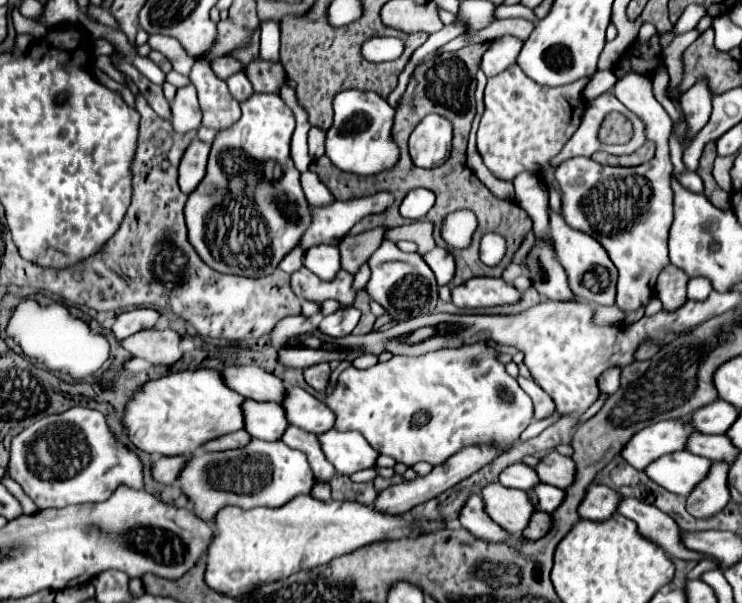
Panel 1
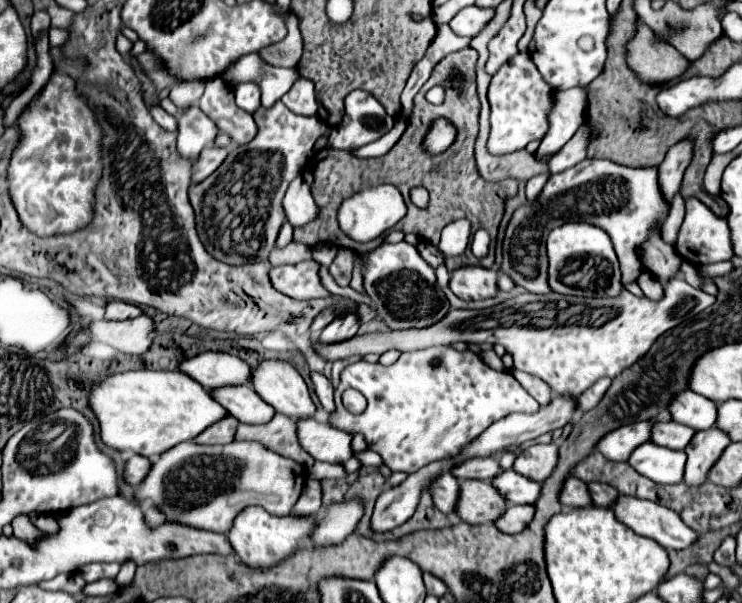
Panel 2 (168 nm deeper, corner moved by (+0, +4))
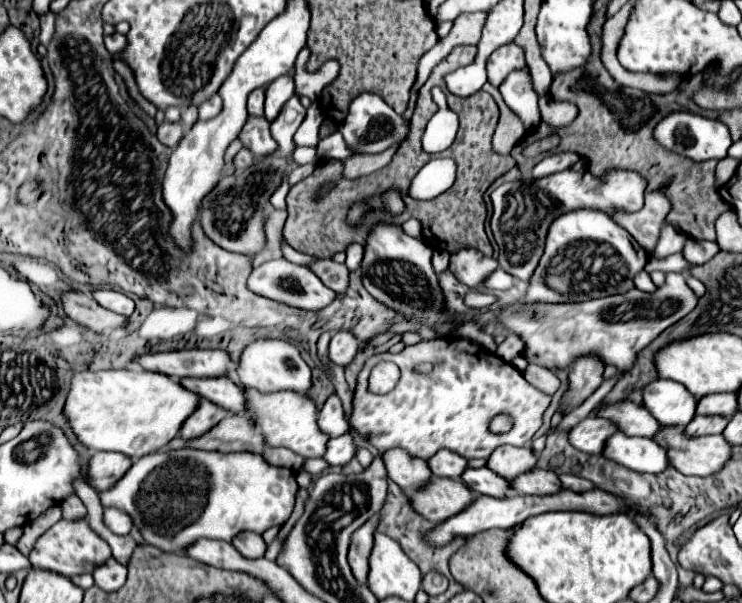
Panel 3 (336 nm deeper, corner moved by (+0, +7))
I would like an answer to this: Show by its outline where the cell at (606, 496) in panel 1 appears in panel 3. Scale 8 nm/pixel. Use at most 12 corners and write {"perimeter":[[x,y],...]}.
{"perimeter":[[544,469],[512,479],[520,495],[554,495],[558,473]]}

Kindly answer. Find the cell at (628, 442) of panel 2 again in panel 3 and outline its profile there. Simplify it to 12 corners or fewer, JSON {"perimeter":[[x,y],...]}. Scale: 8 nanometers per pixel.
{"perimeter":[[588,415],[568,439],[584,453],[602,455],[620,429],[614,421]]}

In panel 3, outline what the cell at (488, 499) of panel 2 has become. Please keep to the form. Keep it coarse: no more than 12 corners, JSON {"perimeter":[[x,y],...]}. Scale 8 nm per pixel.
{"perimeter":[[434,477],[412,491],[414,509],[432,523],[462,513],[474,493],[460,479]]}

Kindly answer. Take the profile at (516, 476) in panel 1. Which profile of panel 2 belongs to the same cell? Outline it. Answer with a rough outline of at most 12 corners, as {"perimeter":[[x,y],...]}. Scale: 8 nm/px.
{"perimeter":[[468,458],[450,468],[458,480],[490,482],[496,458]]}

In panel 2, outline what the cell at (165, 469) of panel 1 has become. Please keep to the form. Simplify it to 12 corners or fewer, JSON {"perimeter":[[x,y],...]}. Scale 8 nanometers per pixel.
{"perimeter":[[130,456],[124,466],[124,480],[138,486],[150,468],[144,456]]}

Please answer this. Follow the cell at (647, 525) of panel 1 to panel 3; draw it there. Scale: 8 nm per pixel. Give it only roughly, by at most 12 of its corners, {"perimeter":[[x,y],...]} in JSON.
{"perimeter":[[560,475],[564,489],[576,493],[594,489],[578,475]]}

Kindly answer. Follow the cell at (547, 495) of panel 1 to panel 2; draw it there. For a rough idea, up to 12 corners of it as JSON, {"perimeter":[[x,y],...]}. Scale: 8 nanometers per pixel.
{"perimeter":[[504,470],[492,484],[510,504],[534,504],[540,484]]}

